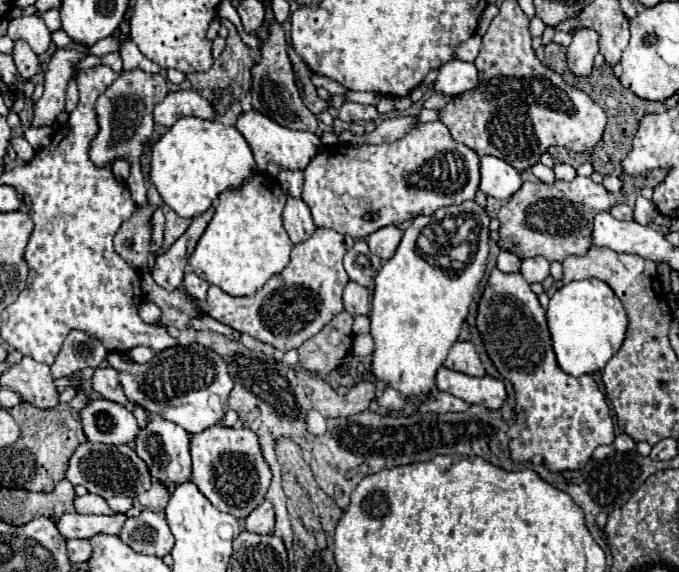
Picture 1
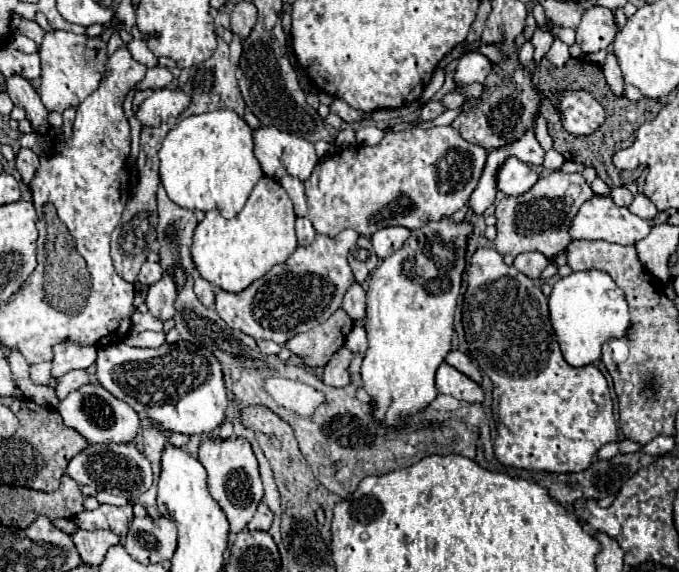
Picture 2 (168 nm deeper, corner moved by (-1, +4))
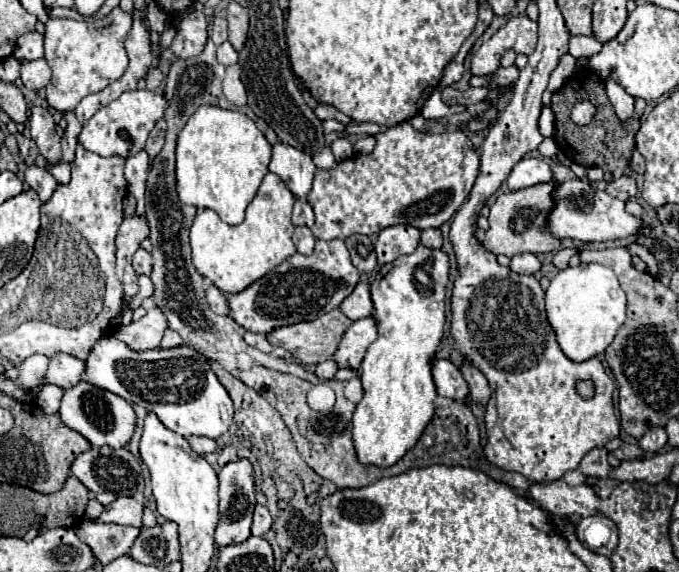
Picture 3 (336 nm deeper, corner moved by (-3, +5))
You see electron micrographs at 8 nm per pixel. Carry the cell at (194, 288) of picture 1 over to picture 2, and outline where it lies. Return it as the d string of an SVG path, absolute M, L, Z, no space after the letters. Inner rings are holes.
M201 276L195 278L195 294L197 294L197 298L201 300L203 306L215 308L215 292L213 292L213 286L207 280L203 280Z

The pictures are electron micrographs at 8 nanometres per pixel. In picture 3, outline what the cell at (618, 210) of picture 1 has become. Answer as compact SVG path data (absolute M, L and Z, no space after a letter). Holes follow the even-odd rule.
M621 177L621 179L617 179L617 181L607 183L607 189L605 189L605 191L625 203L625 201L629 201L631 197L635 197L637 185L635 185L635 179L633 179L633 177Z

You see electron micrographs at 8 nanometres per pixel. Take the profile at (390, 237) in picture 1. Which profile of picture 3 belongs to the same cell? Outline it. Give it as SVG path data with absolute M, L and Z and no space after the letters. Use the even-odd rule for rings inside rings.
M395 225L395 227L383 229L375 243L379 265L391 263L399 255L413 253L415 247L419 245L419 237L421 237L421 231L411 225Z

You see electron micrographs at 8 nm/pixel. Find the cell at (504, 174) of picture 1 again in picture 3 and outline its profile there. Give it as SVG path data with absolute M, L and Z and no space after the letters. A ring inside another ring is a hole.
M523 157L511 171L511 175L507 177L507 185L511 191L519 191L519 189L527 189L533 187L537 183L545 183L551 181L551 169L547 165L547 161L543 159L533 159L533 157Z

